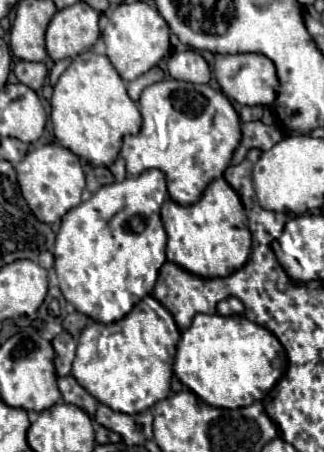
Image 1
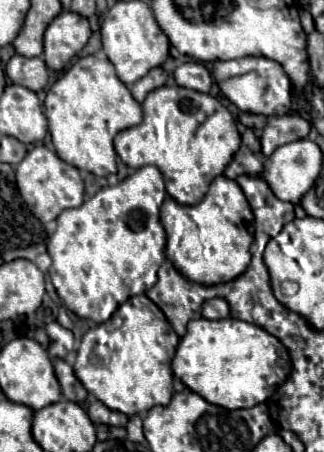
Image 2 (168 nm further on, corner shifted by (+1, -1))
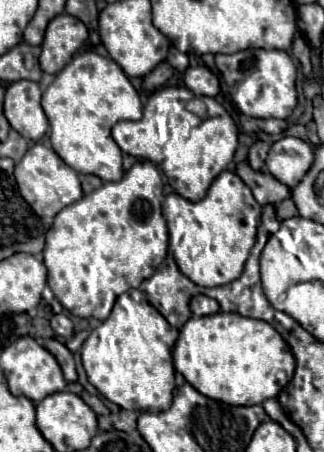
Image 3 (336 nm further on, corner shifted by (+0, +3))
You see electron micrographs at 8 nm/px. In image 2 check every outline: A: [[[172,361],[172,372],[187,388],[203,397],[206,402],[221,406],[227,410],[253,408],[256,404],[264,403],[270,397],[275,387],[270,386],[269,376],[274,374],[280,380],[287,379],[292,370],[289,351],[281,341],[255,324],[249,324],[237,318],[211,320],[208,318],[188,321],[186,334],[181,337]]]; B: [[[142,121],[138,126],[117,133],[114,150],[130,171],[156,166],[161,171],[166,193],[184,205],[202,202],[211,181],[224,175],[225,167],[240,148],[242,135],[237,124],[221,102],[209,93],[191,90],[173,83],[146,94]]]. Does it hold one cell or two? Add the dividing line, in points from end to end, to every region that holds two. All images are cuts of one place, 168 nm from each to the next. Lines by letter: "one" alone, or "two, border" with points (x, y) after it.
A: one
B: one

